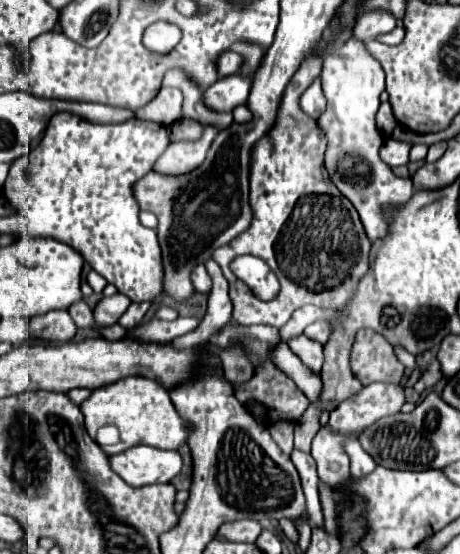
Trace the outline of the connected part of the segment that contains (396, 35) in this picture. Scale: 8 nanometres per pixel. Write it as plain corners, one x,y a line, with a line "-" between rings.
397,26
395,30
391,30
391,32
387,32
387,34
377,36
377,40
379,40
379,42
383,42
383,44
389,44
389,46
395,46
395,44
399,44
399,42
403,40
403,36
405,36
405,30

